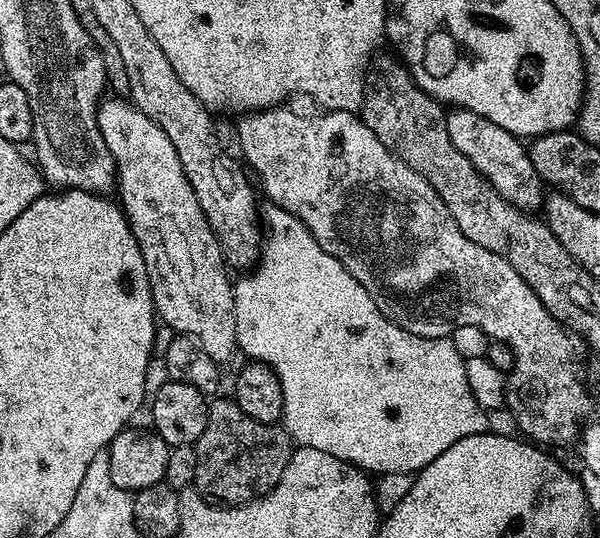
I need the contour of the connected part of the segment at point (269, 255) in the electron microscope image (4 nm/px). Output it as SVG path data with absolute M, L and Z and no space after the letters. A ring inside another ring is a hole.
M269 204L266 205L266 210L263 210L263 222L267 227L267 233L263 238L263 245L261 247L261 256L259 264L252 267L248 272L240 275L241 279L236 279L233 282L233 307L235 308L235 332L237 333L237 348L238 351L246 359L262 362L270 366L273 371L279 376L279 384L283 388L283 412L281 413L281 422L283 423L283 429L290 439L298 447L310 446L311 448L319 448L319 452L331 452L331 456L335 456L339 460L349 462L352 466L359 467L360 470L368 472L370 475L376 476L376 474L409 474L408 476L416 475L418 470L422 470L427 464L431 464L431 460L438 458L443 452L447 452L447 448L451 448L453 442L463 440L469 434L484 434L490 429L489 418L490 415L481 407L475 400L475 396L469 390L467 384L467 372L465 371L465 359L461 357L461 353L455 348L455 344L448 337L443 338L424 338L423 336L415 336L411 332L407 332L404 328L392 322L390 318L385 318L383 312L379 312L379 308L375 304L375 300L371 300L371 296L367 292L367 288L363 288L363 284L359 280L355 280L355 276L351 276L351 272L347 272L343 268L343 264L339 264L339 260L335 260L335 256L331 256L327 252L317 249L317 241L315 236L311 236L309 229L303 224L303 220L299 220L291 212L287 212L283 208Z

